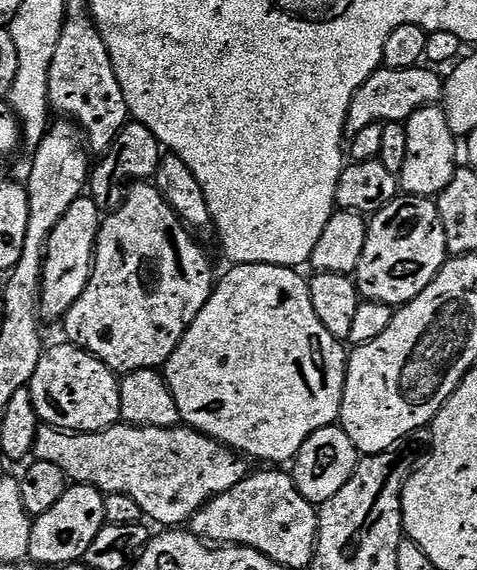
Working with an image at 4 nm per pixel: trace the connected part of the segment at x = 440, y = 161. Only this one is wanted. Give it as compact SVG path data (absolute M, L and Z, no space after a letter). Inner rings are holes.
M436 104L418 109L405 122L407 148L404 164L399 172L399 185L406 194L435 197L448 186L458 169L456 162L457 135L448 124L445 109Z

